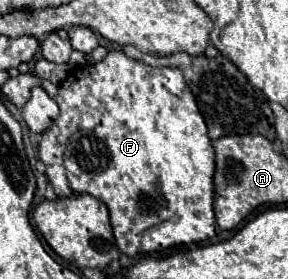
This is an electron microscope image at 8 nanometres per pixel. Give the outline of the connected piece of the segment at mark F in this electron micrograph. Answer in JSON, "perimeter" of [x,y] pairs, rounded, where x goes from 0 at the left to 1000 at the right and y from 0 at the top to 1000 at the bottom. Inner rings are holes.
{"perimeter":[[[378,183],[337,233],[253,247],[247,269],[233,269],[233,283],[205,305],[184,355],[212,405],[205,427],[191,427],[191,441],[142,477],[135,505],[135,570],[156,584],[156,627],[198,706],[302,692],[372,735],[392,842],[420,907],[469,921],[573,900],[608,878],[698,871],[747,849],[747,541],[733,527],[705,412],[622,247],[524,240],[434,204],[427,183]],[[198,484],[219,520],[212,577],[198,577],[191,534]]]}

